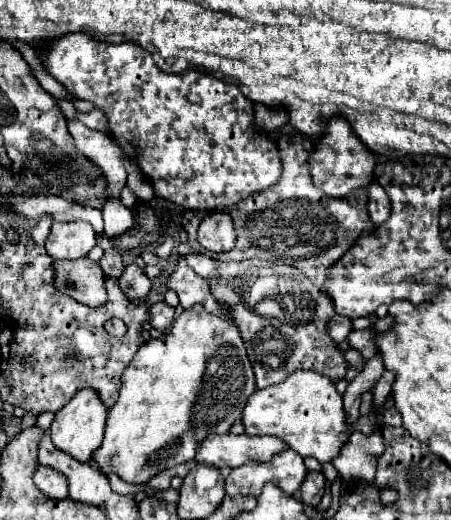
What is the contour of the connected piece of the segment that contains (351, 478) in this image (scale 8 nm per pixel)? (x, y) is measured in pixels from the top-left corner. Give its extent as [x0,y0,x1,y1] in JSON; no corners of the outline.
[332,432,384,484]

